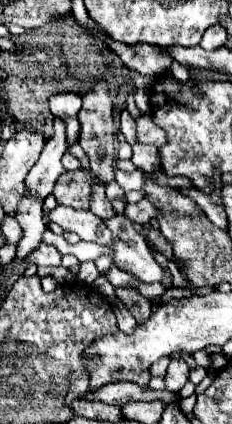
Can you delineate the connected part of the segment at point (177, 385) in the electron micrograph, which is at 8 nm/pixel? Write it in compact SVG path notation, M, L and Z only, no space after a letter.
M171 358L167 374L165 374L165 390L179 392L189 380L189 366L183 360Z

